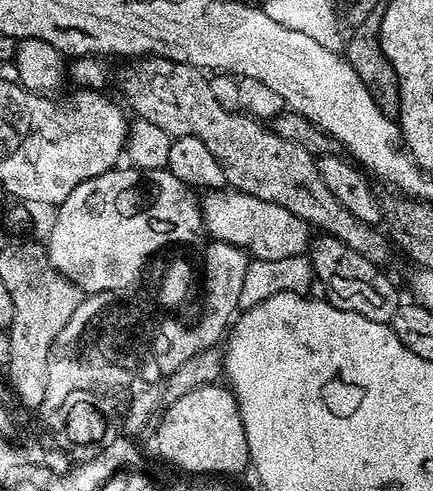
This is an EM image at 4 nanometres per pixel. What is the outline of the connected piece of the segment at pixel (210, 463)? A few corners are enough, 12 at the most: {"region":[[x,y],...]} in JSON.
{"region":[[225,384],[168,403],[157,450],[193,474],[250,463]]}

